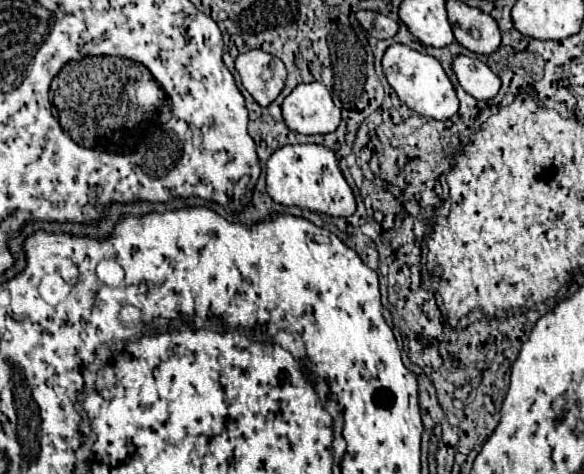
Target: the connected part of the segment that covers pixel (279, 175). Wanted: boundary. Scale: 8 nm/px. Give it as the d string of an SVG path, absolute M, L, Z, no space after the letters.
M285 145L267 161L267 193L275 203L301 207L333 217L355 213L355 197L341 175L335 153L323 145Z

